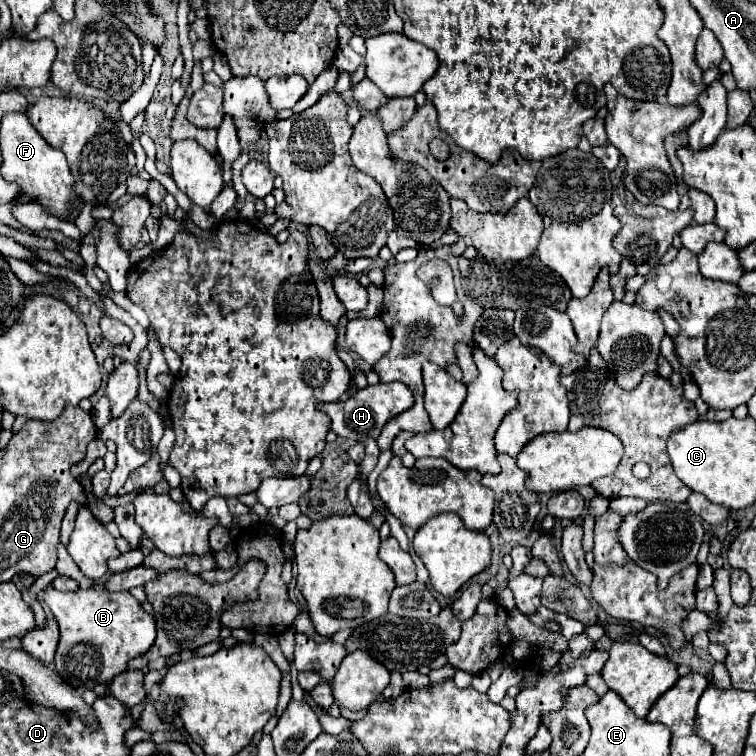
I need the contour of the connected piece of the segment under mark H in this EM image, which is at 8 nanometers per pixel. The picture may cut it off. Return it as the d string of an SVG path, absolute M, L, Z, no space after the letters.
M378 382L374 386L366 386L366 388L358 390L354 396L350 396L346 400L332 402L332 404L320 404L318 408L330 416L330 420L332 420L330 428L332 428L332 432L336 432L336 436L350 438L356 442L366 442L368 438L378 438L382 426L390 418L408 410L412 404L414 404L414 396L412 396L410 388L404 386L402 382L388 382L388 384Z

